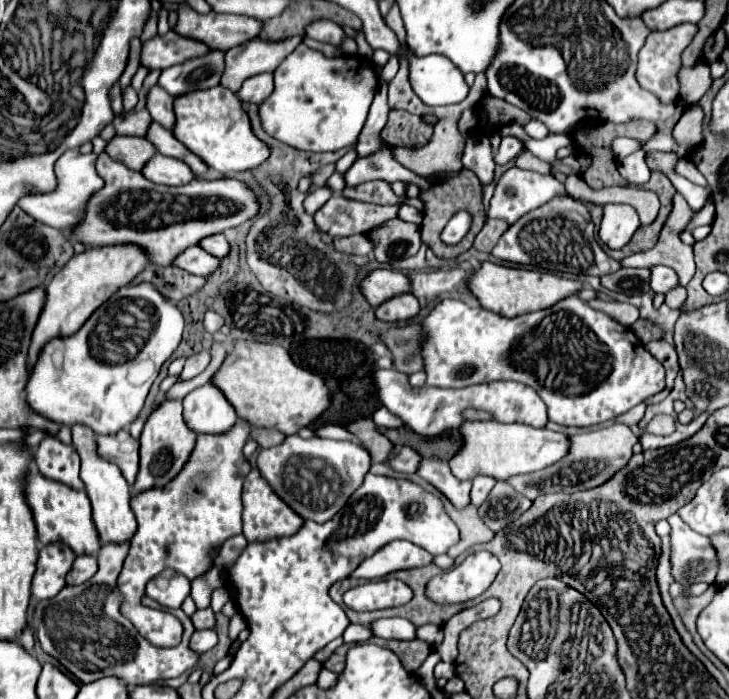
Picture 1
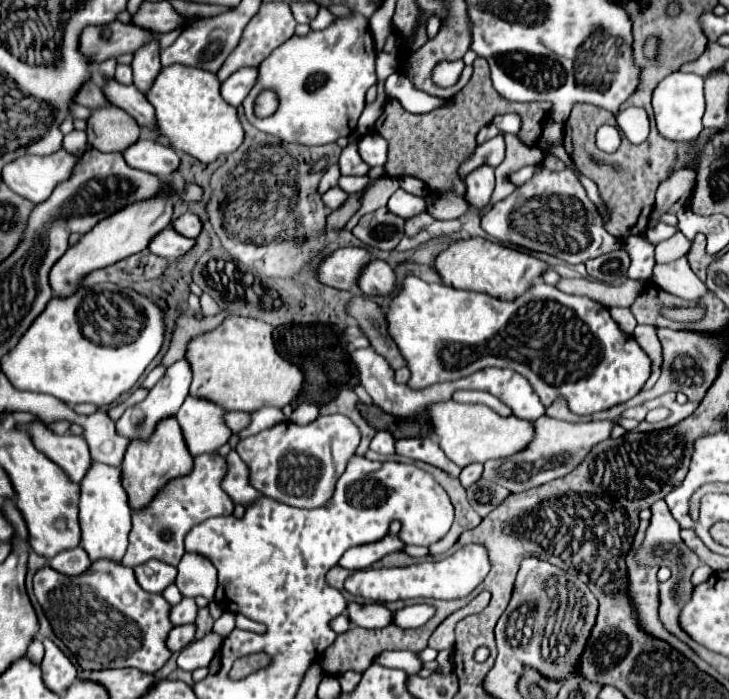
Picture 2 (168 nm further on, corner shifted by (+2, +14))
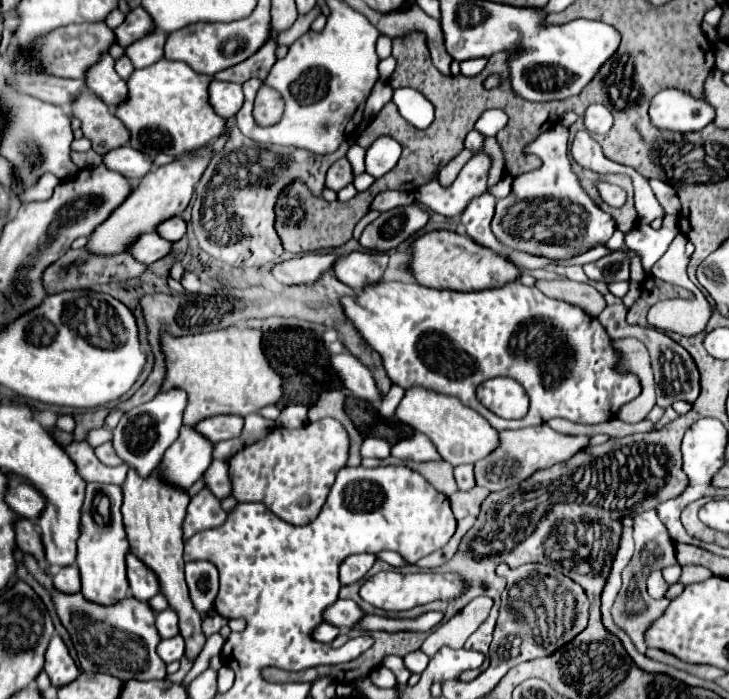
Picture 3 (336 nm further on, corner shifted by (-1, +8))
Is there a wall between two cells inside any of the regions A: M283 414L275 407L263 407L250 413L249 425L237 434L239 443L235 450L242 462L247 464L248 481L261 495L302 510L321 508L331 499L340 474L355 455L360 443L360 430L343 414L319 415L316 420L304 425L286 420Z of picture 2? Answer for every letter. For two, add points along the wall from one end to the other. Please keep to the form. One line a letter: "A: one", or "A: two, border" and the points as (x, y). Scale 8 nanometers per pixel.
A: two, border (286, 421), (281, 421), (253, 435), (243, 437), (239, 441)

